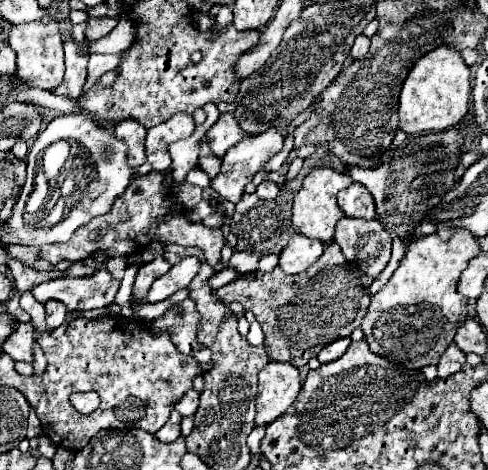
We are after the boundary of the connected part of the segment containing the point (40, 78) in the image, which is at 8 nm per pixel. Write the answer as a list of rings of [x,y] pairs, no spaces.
[[[54,18],[12,26],[8,42],[10,42],[10,48],[18,56],[18,70],[16,72],[18,72],[18,78],[22,80],[24,86],[54,90],[62,82],[64,52],[62,52],[62,38],[60,38],[60,30],[58,30],[58,22]]]

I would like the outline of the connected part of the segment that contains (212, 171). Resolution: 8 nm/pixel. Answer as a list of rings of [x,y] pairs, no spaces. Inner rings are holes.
[[[202,140],[202,144],[200,144],[200,160],[198,160],[198,166],[200,166],[200,170],[204,170],[210,178],[214,178],[214,176],[220,172],[220,158],[216,158],[216,156],[210,152],[210,146],[206,144],[206,140]]]

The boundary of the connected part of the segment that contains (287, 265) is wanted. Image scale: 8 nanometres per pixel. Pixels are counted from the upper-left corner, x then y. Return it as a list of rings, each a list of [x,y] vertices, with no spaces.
[[[294,234],[288,246],[280,254],[280,268],[286,274],[300,274],[308,266],[312,266],[324,252],[326,244],[302,234]]]

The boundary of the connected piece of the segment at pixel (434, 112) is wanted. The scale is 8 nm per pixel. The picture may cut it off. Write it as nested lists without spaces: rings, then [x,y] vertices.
[[[440,46],[428,52],[406,78],[406,84],[400,92],[400,130],[406,134],[426,134],[426,132],[442,132],[460,124],[470,106],[470,68],[464,64],[458,50]]]

